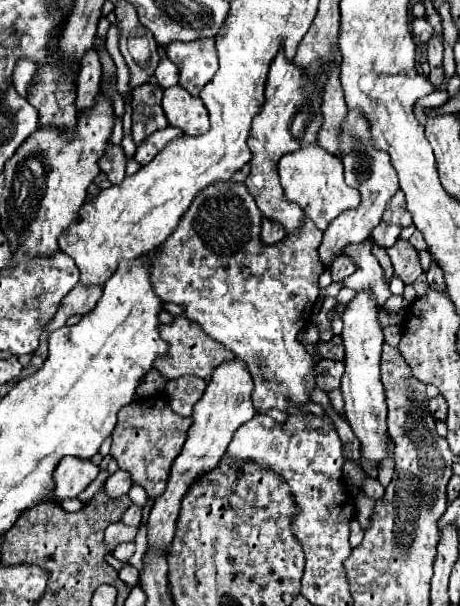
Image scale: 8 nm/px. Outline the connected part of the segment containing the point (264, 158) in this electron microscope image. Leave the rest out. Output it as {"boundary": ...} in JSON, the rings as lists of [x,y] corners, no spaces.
{"boundary":[[[279,53],[279,57],[275,57],[275,61],[271,63],[263,113],[255,117],[251,135],[247,139],[253,159],[249,161],[251,173],[245,179],[245,185],[249,193],[255,197],[263,217],[267,217],[273,223],[279,223],[285,229],[287,237],[301,229],[303,213],[299,211],[299,205],[291,205],[289,201],[285,201],[283,187],[279,185],[277,163],[279,157],[283,157],[285,153],[315,143],[317,131],[319,131],[319,99],[315,97],[315,89],[307,89],[307,85],[303,85],[303,77],[299,77],[299,69],[295,69],[295,63],[285,61],[283,53]]]}

